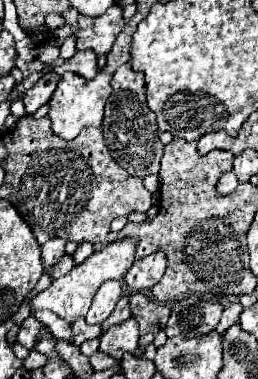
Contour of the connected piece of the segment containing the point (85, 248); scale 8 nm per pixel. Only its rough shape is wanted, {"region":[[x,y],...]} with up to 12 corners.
{"region":[[80,243],[72,253],[74,265],[80,265],[94,253],[92,243]]}

